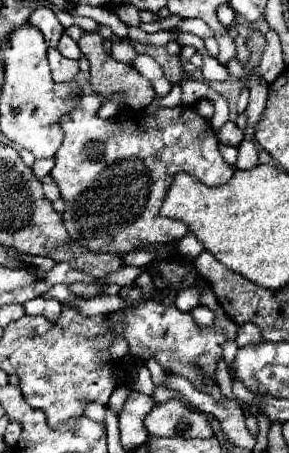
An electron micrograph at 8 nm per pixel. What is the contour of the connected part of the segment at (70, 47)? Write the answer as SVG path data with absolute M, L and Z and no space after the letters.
M66 33L60 37L60 41L58 41L58 51L64 55L64 57L68 57L68 59L80 59L82 57L82 51L78 49L78 43L74 41L74 39L70 39Z

